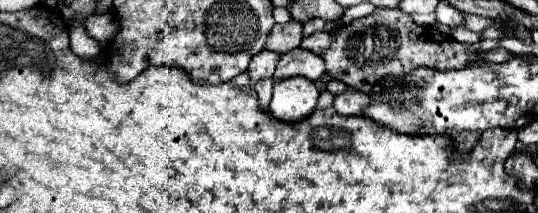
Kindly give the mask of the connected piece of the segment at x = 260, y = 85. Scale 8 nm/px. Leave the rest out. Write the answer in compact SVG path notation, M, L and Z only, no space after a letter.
M273 78L271 80L259 80L257 84L253 84L253 90L257 92L257 98L259 98L259 106L263 110L267 110L269 102L271 102L271 86L273 86Z

